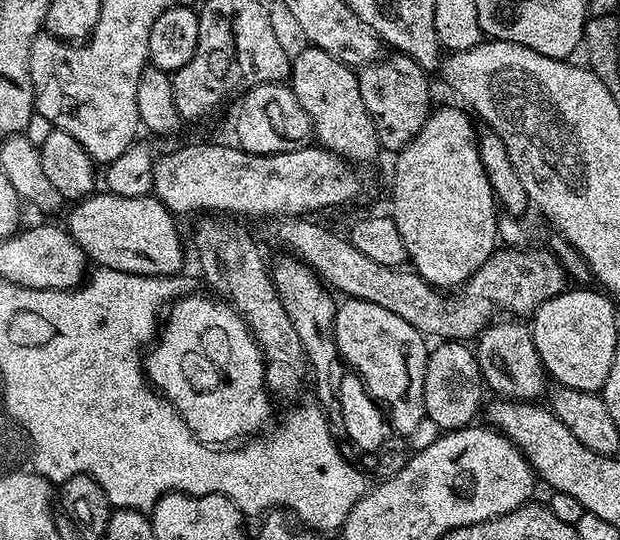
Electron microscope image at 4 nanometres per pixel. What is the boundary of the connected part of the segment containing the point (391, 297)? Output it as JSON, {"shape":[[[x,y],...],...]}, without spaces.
{"shape":[[[302,216],[279,218],[272,223],[275,225],[271,232],[276,242],[315,271],[324,285],[330,286],[336,293],[344,292],[344,297],[377,302],[377,306],[393,310],[393,314],[405,318],[409,326],[427,338],[439,336],[435,338],[440,341],[474,341],[487,325],[504,315],[502,312],[508,312],[506,315],[511,318],[530,317],[541,305],[549,302],[549,298],[557,298],[557,294],[569,288],[567,271],[550,250],[538,252],[528,246],[507,246],[496,250],[458,291],[444,294],[425,282],[425,278],[418,276],[414,270],[381,266],[381,262],[365,258],[365,254],[354,248],[346,235],[338,236],[311,220],[314,219]]]}

